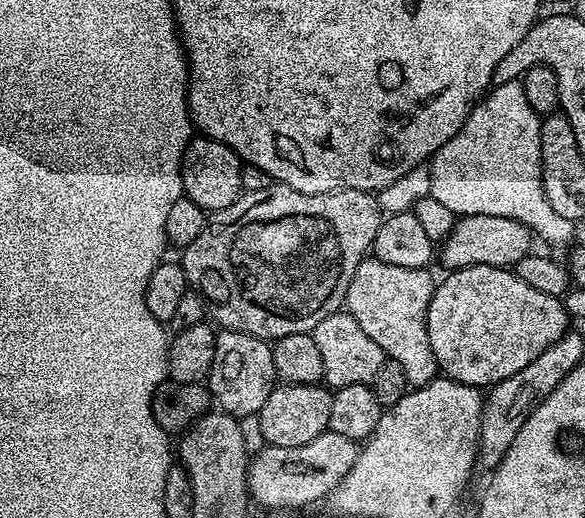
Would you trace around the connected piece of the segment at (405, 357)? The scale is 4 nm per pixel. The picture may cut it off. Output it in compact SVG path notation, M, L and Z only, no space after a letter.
M369 256L358 264L348 285L346 299L347 313L358 320L358 325L369 334L370 340L377 342L385 358L393 358L402 364L412 388L425 386L438 374L434 348L430 348L428 335L428 305L434 289L434 278L428 273L427 269L398 268Z

